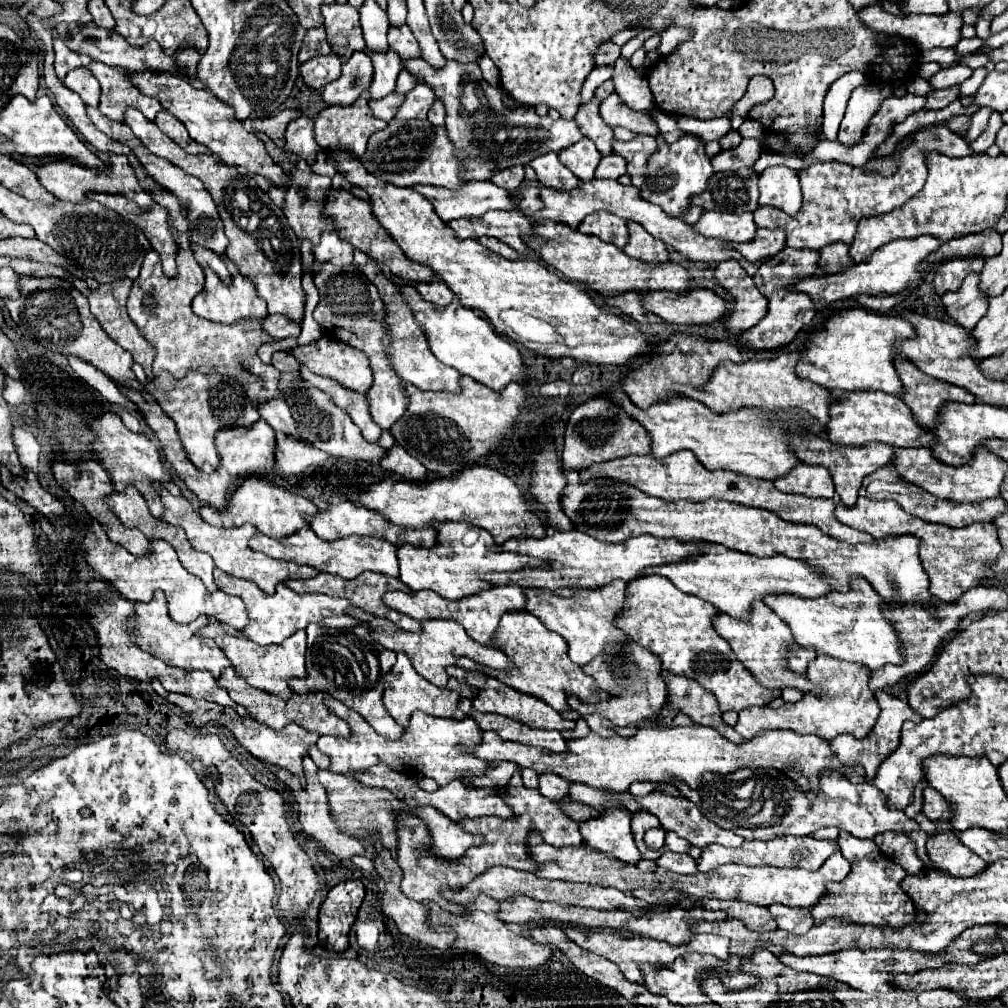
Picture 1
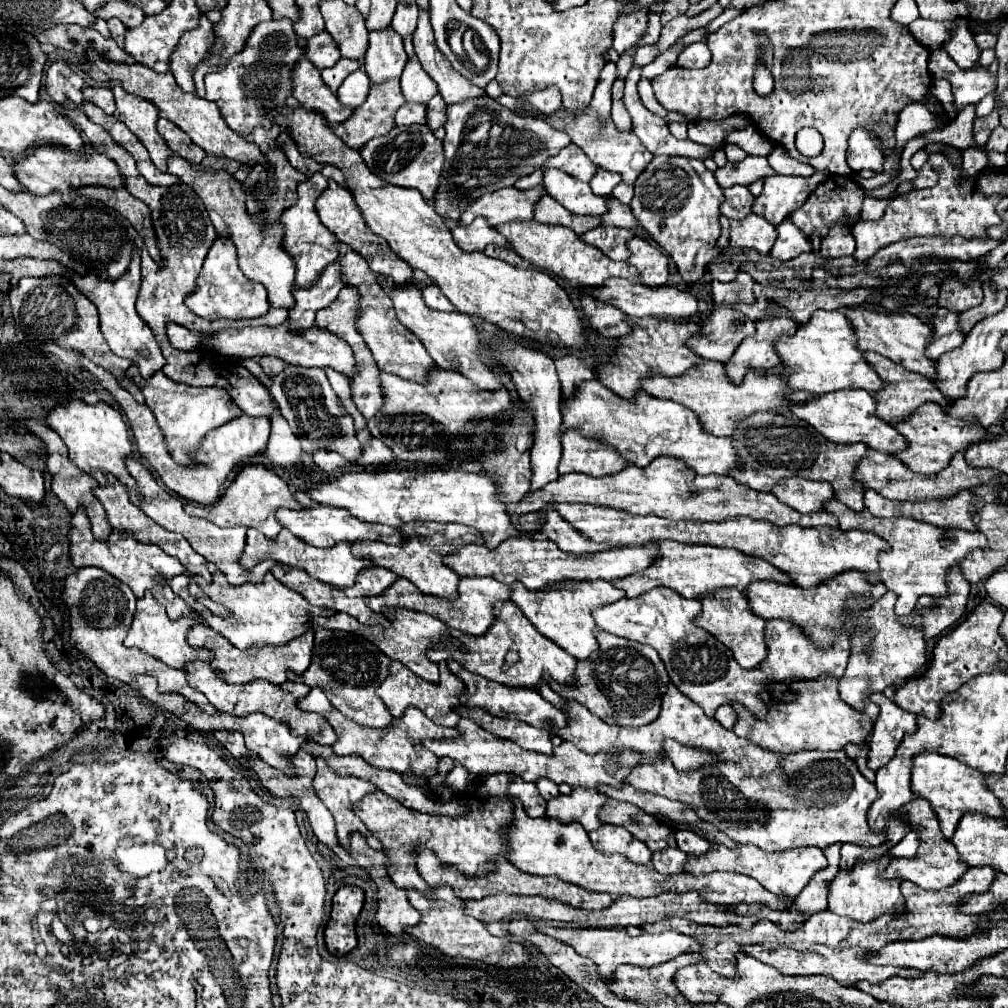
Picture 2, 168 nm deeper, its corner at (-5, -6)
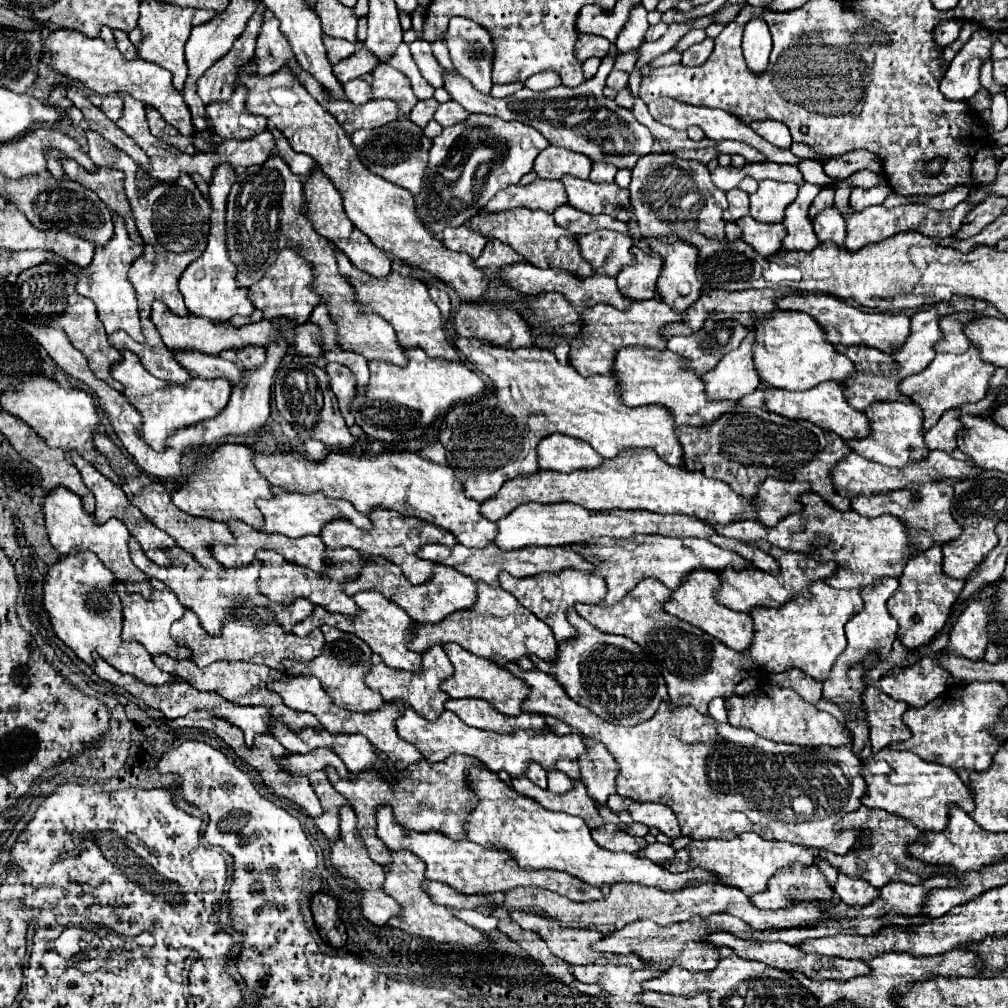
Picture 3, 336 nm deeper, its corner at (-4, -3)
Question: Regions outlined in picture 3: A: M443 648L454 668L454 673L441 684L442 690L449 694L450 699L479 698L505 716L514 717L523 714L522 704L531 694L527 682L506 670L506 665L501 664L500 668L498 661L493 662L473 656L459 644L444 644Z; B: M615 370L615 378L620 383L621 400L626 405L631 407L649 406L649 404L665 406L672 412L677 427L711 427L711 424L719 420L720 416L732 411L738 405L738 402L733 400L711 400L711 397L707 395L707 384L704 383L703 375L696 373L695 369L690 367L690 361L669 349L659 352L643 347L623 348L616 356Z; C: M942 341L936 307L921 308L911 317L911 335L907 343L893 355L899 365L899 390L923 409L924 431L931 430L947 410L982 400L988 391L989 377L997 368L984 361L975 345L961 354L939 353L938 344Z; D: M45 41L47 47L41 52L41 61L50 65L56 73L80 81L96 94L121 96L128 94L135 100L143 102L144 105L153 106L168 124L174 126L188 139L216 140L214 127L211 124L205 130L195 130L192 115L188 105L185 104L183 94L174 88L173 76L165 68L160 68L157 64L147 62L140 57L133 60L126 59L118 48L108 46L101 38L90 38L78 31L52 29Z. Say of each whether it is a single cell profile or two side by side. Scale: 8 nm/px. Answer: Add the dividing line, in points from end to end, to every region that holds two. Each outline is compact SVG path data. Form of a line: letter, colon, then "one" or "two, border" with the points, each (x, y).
A: one
B: one
C: two, border (938, 352), (920, 371), (901, 379)
D: one

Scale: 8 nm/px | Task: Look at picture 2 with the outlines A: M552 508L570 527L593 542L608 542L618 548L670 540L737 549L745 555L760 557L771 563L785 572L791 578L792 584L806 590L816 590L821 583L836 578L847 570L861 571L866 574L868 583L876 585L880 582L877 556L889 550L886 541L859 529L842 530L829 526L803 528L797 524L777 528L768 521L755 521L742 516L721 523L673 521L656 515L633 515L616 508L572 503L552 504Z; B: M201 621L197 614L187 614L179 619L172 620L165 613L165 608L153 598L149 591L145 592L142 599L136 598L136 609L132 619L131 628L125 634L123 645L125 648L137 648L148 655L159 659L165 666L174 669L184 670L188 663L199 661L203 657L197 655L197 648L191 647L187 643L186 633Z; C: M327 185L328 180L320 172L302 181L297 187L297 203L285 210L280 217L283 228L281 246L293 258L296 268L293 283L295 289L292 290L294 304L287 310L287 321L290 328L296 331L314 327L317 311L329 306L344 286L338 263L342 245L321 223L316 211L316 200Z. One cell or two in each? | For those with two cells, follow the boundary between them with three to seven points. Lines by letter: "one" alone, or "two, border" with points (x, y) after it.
A: one
B: one
C: two, border (337, 260), (331, 262), (309, 287), (297, 287), (295, 289)

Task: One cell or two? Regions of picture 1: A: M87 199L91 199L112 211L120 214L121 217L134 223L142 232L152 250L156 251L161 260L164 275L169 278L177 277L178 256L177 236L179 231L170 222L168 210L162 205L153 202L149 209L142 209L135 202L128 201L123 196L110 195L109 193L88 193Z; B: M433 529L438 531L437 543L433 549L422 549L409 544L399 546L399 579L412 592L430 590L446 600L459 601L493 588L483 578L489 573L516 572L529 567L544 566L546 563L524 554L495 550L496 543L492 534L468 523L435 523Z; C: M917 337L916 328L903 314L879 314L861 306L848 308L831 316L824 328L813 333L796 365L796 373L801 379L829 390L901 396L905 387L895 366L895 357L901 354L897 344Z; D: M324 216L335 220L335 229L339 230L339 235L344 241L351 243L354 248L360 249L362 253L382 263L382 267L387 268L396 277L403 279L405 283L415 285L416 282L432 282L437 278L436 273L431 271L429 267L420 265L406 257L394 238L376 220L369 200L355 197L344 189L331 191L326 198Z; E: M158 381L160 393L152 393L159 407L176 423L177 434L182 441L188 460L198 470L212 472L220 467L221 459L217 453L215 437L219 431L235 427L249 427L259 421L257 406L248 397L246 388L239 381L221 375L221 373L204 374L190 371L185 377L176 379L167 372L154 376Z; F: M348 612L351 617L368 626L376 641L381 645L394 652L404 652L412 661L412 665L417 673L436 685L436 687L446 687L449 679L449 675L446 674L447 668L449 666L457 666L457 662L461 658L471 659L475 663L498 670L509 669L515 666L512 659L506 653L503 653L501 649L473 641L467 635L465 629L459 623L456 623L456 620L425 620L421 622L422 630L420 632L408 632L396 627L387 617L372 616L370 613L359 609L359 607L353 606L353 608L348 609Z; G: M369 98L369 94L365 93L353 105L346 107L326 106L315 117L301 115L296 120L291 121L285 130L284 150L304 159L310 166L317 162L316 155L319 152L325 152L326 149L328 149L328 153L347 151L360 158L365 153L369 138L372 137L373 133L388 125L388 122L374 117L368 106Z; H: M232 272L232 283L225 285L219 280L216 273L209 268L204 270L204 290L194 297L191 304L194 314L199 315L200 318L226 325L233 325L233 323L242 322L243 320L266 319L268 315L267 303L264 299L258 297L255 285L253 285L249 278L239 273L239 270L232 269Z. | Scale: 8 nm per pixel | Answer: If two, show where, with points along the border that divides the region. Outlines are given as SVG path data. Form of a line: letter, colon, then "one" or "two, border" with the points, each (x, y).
A: one
B: one
C: one
D: one
E: one
F: one
G: two, border (314, 117), (314, 138), (322, 151)
H: one

